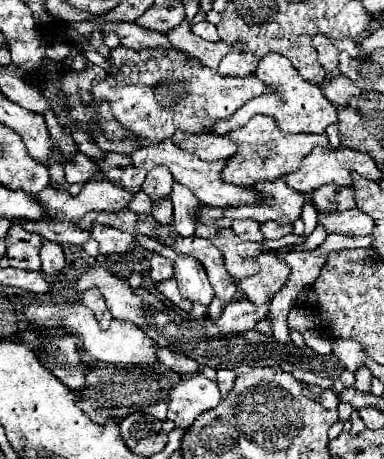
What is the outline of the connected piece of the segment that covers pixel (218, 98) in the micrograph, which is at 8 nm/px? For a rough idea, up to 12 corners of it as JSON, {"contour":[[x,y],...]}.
{"contour":[[174,47],[109,56],[90,105],[108,103],[132,153],[176,129],[208,133],[266,91],[254,75],[224,77]]}

